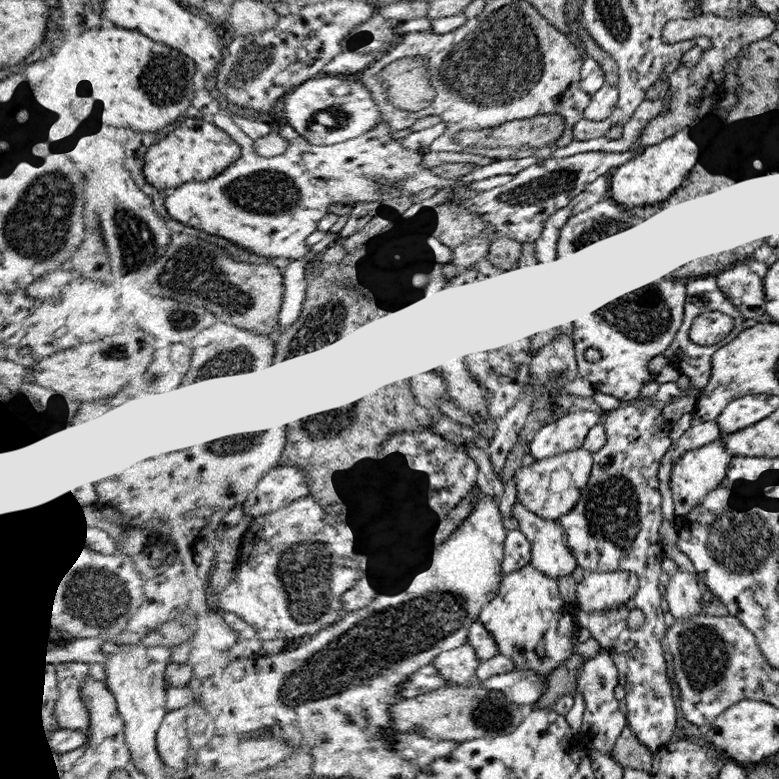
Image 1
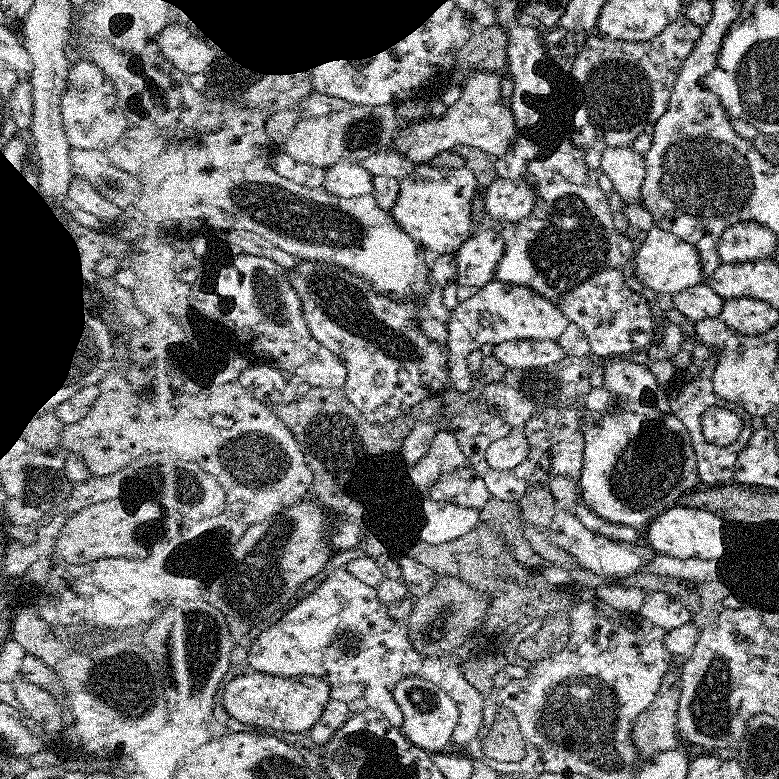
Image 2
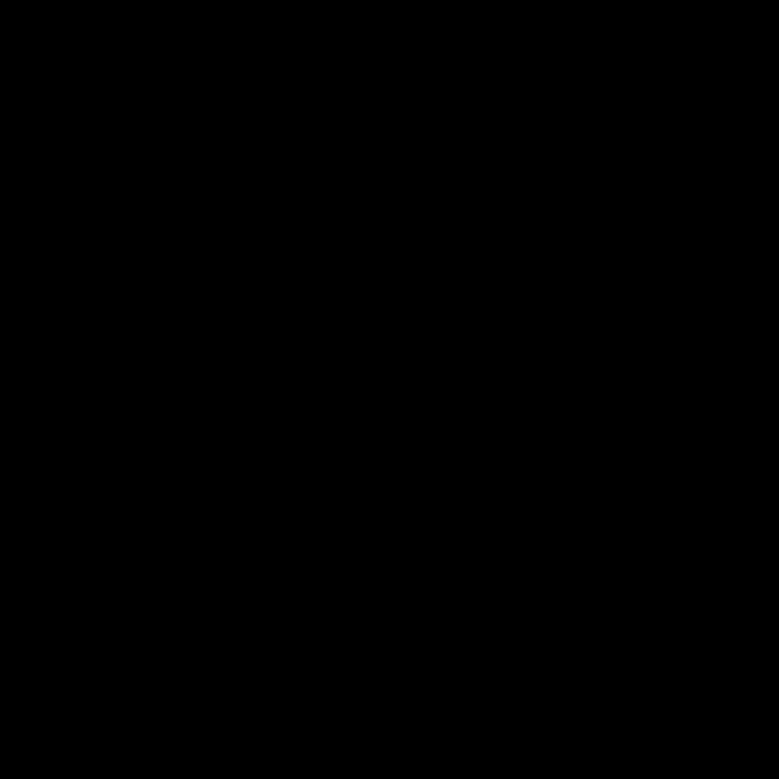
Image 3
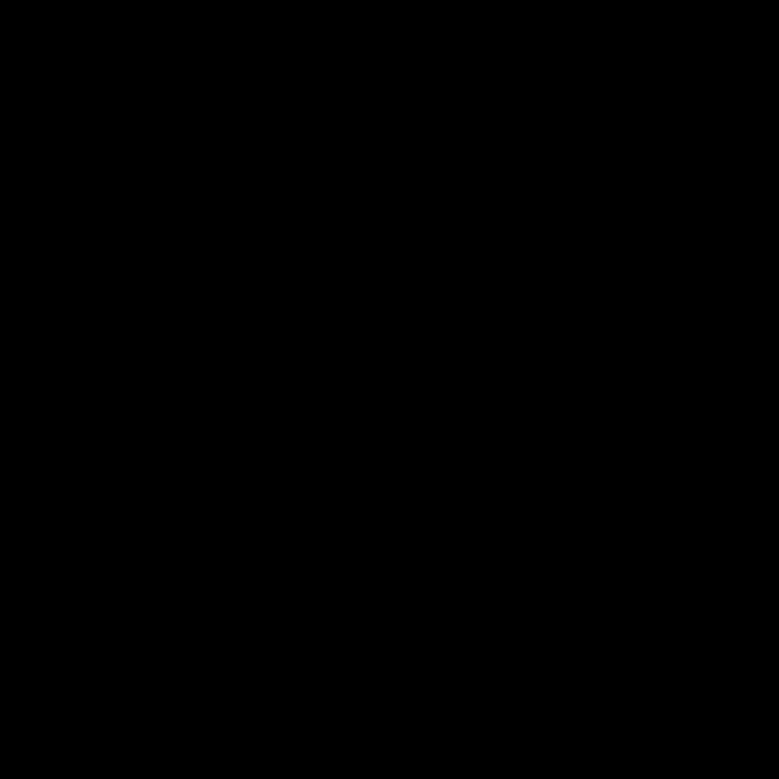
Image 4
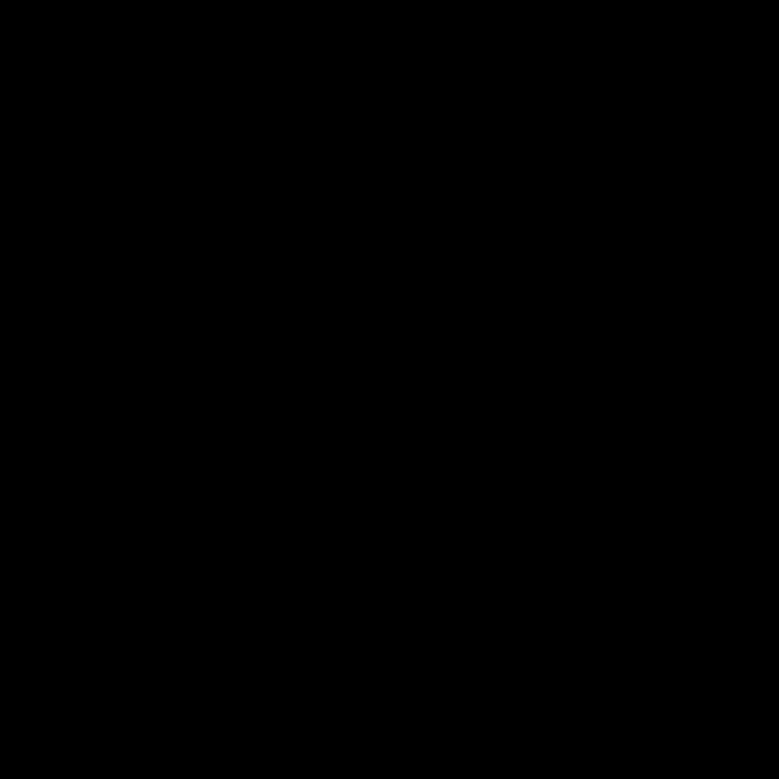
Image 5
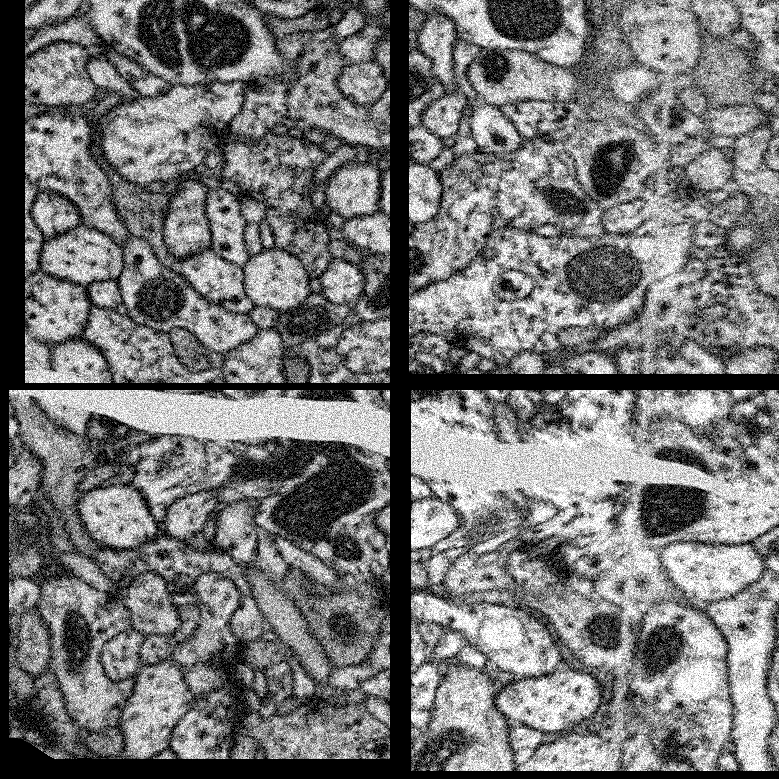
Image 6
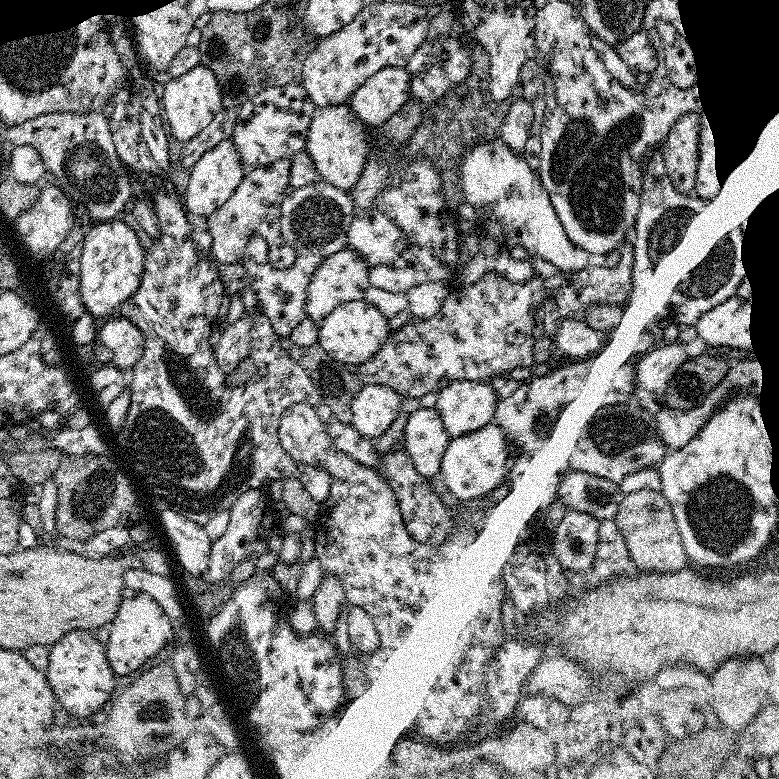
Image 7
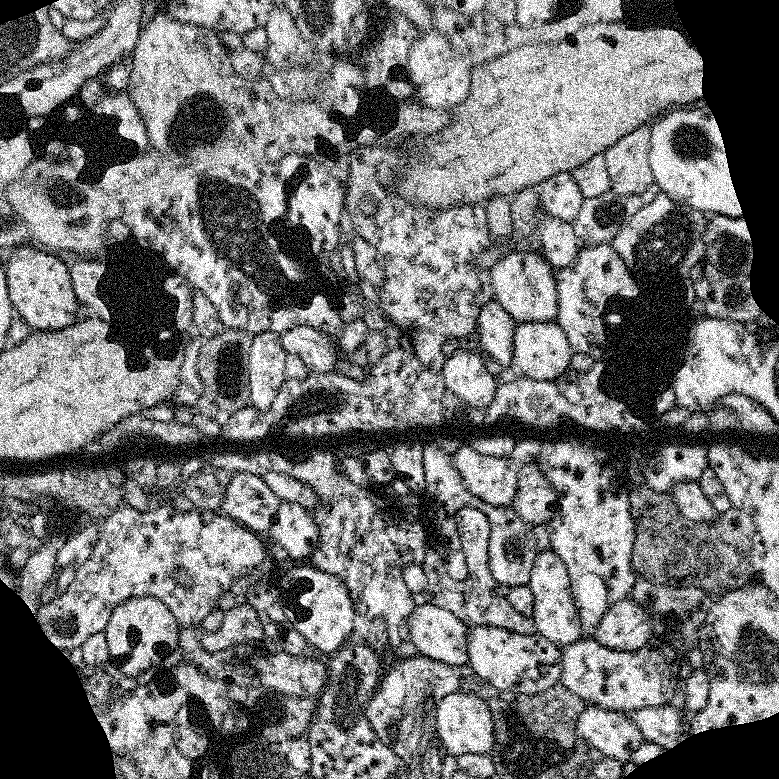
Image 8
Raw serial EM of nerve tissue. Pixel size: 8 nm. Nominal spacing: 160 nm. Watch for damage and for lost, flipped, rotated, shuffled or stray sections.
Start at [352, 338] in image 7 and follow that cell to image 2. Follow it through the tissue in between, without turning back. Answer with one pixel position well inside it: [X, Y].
[500, 313]

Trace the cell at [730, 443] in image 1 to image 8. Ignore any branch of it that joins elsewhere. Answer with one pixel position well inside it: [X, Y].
[555, 617]

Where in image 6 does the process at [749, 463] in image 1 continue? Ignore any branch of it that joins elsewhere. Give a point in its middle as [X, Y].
[51, 213]

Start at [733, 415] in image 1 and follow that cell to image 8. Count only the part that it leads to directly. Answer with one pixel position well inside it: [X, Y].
[529, 666]

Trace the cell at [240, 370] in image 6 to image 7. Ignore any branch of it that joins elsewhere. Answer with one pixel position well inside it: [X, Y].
[232, 347]

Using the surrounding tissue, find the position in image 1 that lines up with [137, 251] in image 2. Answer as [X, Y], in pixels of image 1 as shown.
[200, 663]

